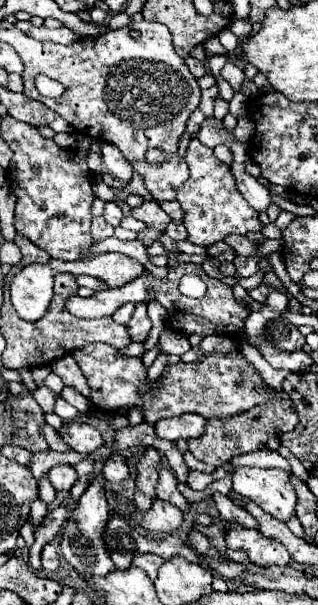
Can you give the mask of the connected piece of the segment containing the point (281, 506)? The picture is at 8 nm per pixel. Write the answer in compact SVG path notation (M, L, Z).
M238 467L232 473L232 489L260 505L266 513L286 523L296 515L296 491L290 483L292 473L284 469Z

